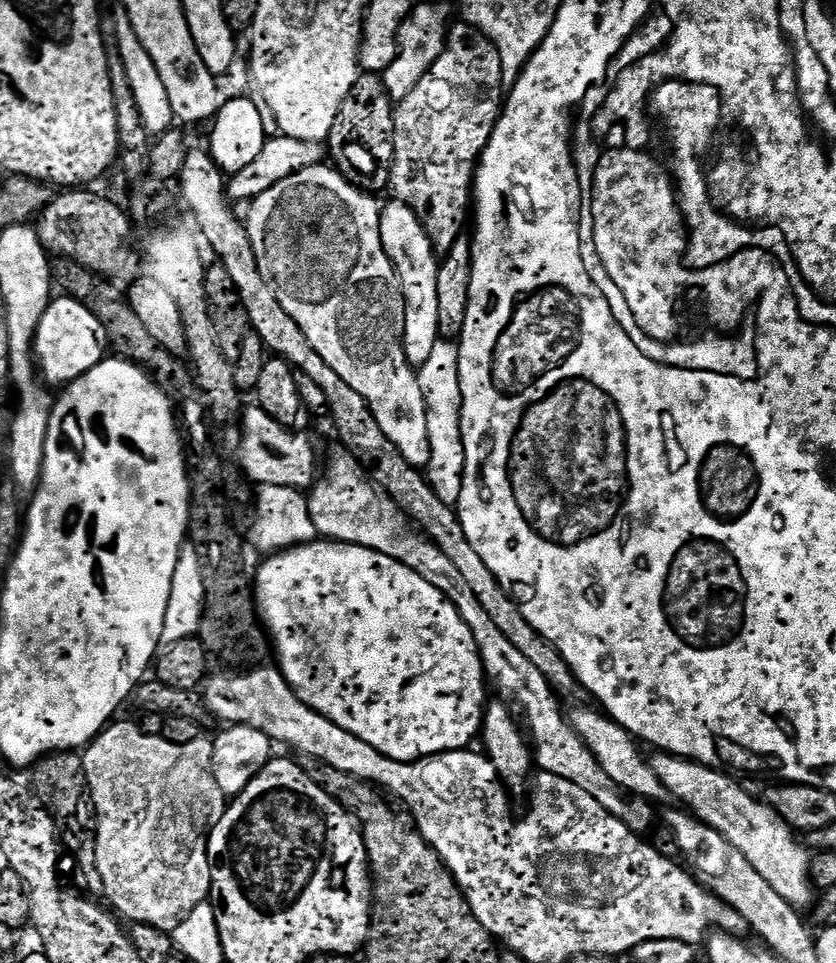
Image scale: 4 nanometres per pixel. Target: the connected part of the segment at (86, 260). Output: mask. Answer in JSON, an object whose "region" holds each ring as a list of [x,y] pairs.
{"region":[[[64,190],[40,211],[34,227],[42,246],[53,257],[78,262],[97,276],[131,282],[141,275],[142,256],[132,249],[133,221],[124,212],[114,201],[95,196],[92,190]]]}

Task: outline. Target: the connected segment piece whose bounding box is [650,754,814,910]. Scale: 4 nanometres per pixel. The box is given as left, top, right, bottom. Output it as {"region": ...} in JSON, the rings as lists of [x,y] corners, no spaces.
{"region":[[[656,754],[656,757],[651,757],[650,763],[654,774],[658,774],[662,786],[666,786],[669,797],[673,801],[675,799],[681,800],[685,804],[681,805],[689,813],[694,814],[696,819],[703,824],[710,825],[714,830],[718,830],[718,834],[722,834],[735,848],[742,850],[742,854],[746,854],[746,862],[750,862],[750,866],[754,866],[754,870],[758,870],[758,874],[762,874],[762,878],[766,878],[766,882],[770,882],[770,886],[774,886],[774,890],[778,890],[778,894],[782,894],[782,898],[786,898],[786,902],[790,902],[798,910],[804,910],[808,903],[808,907],[813,903],[814,887],[810,874],[809,849],[803,843],[800,845],[796,841],[797,833],[789,828],[787,822],[774,809],[769,808],[763,799],[756,797],[755,800],[736,781],[739,779],[733,778],[727,771],[719,768],[708,768],[705,764],[697,764],[695,760],[686,760],[683,756]]]}

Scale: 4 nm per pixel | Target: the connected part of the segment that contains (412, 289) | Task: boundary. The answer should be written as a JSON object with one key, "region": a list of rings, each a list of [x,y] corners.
{"region":[[[399,202],[385,203],[380,209],[380,233],[382,246],[390,258],[393,270],[402,282],[402,294],[406,298],[406,326],[404,349],[406,358],[414,366],[422,365],[430,358],[436,341],[441,339],[438,328],[438,270],[440,260],[423,222],[410,207]]]}

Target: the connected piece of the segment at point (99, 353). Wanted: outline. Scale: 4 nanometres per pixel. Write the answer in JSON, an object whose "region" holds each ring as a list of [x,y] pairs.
{"region":[[[61,295],[49,304],[36,331],[34,355],[43,379],[49,385],[67,386],[99,364],[106,356],[106,341],[100,320],[79,300]]]}

